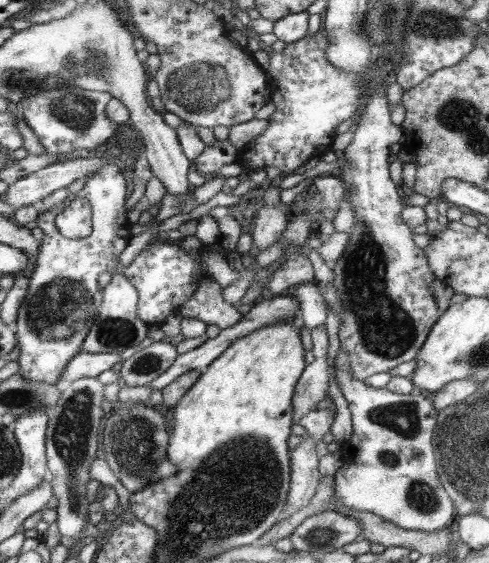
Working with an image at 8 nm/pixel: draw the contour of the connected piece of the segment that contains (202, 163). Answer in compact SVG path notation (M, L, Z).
M216 139L212 145L205 145L204 151L192 162L192 168L206 180L214 179L220 175L221 167L236 161L236 156L237 148L228 139Z

